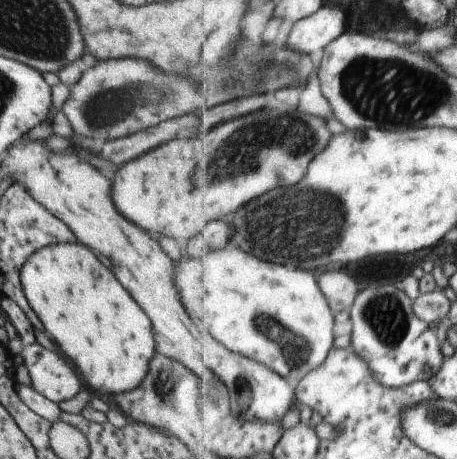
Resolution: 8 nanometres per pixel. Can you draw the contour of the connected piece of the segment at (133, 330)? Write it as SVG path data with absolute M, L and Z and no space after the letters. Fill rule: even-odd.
M78 244L46 246L27 258L20 270L20 280L24 294L48 337L76 364L84 380L94 390L115 396L140 386L156 352L150 317L88 248Z

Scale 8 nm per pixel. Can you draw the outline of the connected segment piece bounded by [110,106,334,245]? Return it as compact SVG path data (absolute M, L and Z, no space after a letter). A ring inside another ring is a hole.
M262 109L246 116L236 118L234 122L214 128L208 136L198 140L170 140L140 158L130 160L120 166L112 182L112 202L116 210L138 228L146 230L154 240L162 236L174 238L185 245L198 231L207 225L210 229L214 221L231 218L250 200L282 186L296 186L300 178L306 178L312 158L328 148L330 138L334 138L327 121L320 116L301 113L297 109Z

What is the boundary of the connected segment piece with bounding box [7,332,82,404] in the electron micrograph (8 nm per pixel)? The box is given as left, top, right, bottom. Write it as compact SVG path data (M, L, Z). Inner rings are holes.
M11 332L7 347L13 356L21 355L24 358L32 386L48 400L59 404L74 398L81 391L82 382L74 368L70 368L70 364L52 350L38 342L24 346L14 332Z

